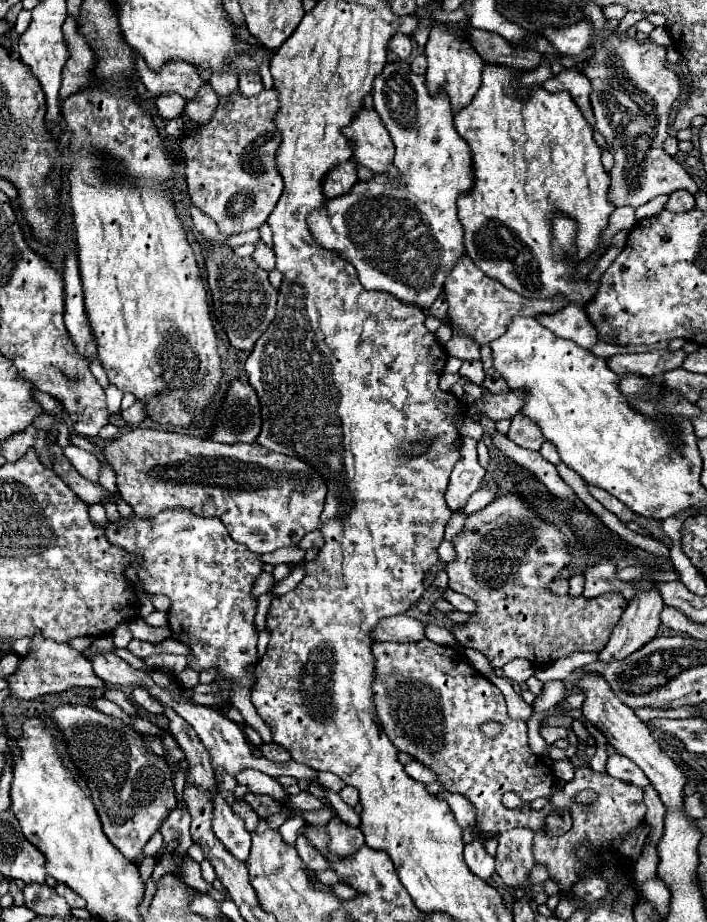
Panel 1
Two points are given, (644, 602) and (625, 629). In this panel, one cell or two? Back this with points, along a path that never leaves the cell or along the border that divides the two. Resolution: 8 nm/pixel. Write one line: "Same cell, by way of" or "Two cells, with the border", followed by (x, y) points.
Same cell, by way of (633, 625), (624, 626)

